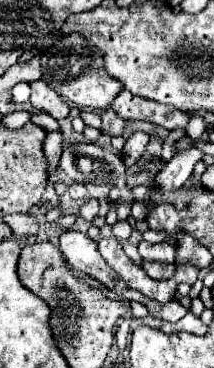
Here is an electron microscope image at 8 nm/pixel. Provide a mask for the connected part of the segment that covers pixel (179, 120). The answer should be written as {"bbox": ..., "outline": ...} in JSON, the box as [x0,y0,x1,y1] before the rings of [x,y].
{"bbox":[112,90,190,130],"outline":[[[122,90],[114,98],[112,110],[124,120],[146,120],[146,122],[164,126],[166,130],[176,130],[176,128],[186,130],[190,120],[186,112],[178,112],[176,108],[158,104],[154,100],[142,100],[140,96],[132,96],[126,90]]]}

